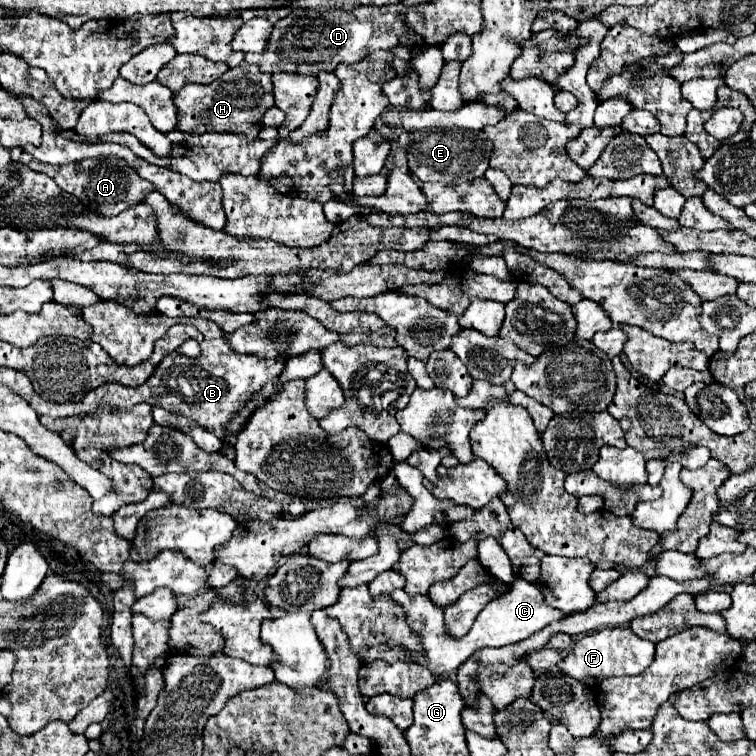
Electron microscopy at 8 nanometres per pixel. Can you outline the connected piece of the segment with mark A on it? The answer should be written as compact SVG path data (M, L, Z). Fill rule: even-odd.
M21 152L19 162L23 162L25 166L29 166L35 172L43 172L43 174L51 176L65 192L77 196L87 208L91 208L93 212L103 214L103 216L115 216L115 214L123 212L125 208L139 204L143 200L143 196L149 190L153 190L151 182L143 180L131 166L127 166L123 160L119 160L115 156L87 158L81 162L67 164L67 166L49 166L39 160L33 160L33 156L29 156L27 152Z

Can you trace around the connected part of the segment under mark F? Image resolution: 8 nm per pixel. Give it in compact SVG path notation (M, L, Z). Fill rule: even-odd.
M615 626L587 634L581 640L577 640L573 650L559 664L559 670L565 672L567 676L573 676L575 680L581 680L583 684L587 684L587 688L597 688L603 680L611 676L641 674L653 662L653 658L655 658L653 642L635 636L629 626Z

